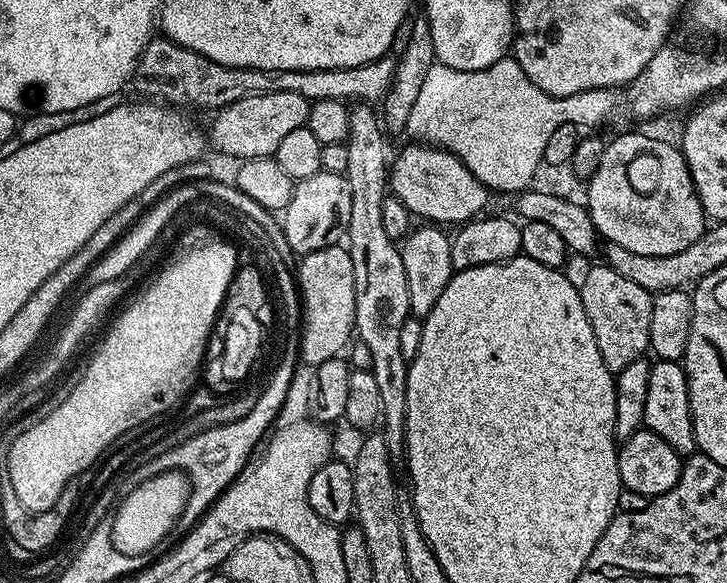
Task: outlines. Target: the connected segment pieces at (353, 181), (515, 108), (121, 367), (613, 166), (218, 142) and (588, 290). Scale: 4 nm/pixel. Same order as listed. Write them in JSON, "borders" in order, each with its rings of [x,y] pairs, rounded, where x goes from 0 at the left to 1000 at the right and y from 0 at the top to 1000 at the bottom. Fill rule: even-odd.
{"borders":[[[[495,175],[480,190],[481,216],[479,218],[479,262],[481,264],[481,285],[473,293],[481,312],[481,381],[476,400],[476,424],[481,443],[487,449],[487,491],[490,492],[490,561],[488,575],[494,588],[501,590],[509,600],[513,623],[512,640],[514,657],[520,660],[520,676],[525,683],[525,746],[541,798],[550,799],[557,794],[556,774],[556,732],[558,731],[558,655],[561,654],[563,619],[553,607],[553,593],[547,588],[547,578],[553,566],[553,552],[563,547],[564,497],[558,491],[558,456],[553,456],[553,436],[546,413],[531,401],[525,388],[525,346],[535,334],[535,290],[536,264],[534,268],[534,240],[528,235],[530,221],[525,218],[524,201],[519,187],[505,177]]],[[[695,99],[680,106],[680,113],[674,113],[669,120],[624,120],[619,113],[601,106],[591,113],[591,120],[586,120],[586,134],[580,134],[580,154],[575,154],[575,170],[569,175],[569,189],[564,189],[558,226],[560,232],[568,233],[565,237],[568,242],[582,244],[585,249],[611,256],[619,264],[627,266],[640,281],[642,292],[646,292],[646,298],[652,298],[652,305],[657,305],[678,331],[704,329],[703,333],[714,333],[730,317],[726,314],[736,305],[737,293],[746,288],[751,242],[757,237],[757,230],[762,230],[762,223],[768,223],[768,216],[779,216],[780,213],[790,213],[799,223],[824,221],[820,220],[824,213],[834,211],[846,196],[847,184],[853,178],[853,172],[847,165],[851,163],[839,151],[806,154],[801,161],[784,161],[783,165],[758,165],[751,161],[751,154],[740,154],[740,148],[735,148],[735,141],[729,141],[729,134],[724,134],[718,113],[713,113],[708,99]]],[[[297,412],[293,419],[275,419],[264,425],[249,446],[242,446],[165,544],[116,631],[110,654],[94,672],[94,681],[61,715],[50,717],[39,748],[19,751],[8,777],[11,784],[14,834],[25,847],[25,861],[41,880],[69,875],[83,858],[88,835],[105,813],[128,801],[132,787],[180,734],[209,720],[237,700],[248,678],[260,671],[259,657],[271,650],[283,611],[286,581],[294,576],[298,542],[307,525],[308,508],[325,472],[325,432],[314,419]]],[[[864,226],[860,233],[838,238],[831,250],[828,278],[823,278],[823,292],[807,304],[806,316],[806,355],[821,400],[835,417],[861,422],[861,429],[872,429],[872,436],[933,436],[933,429],[944,429],[944,422],[960,415],[971,395],[971,372],[941,276],[941,262],[928,245],[917,247],[902,233],[884,233],[880,226]]],[[[384,158],[382,161],[355,161],[333,168],[316,182],[301,187],[292,206],[289,247],[298,261],[325,268],[329,274],[348,274],[351,268],[378,269],[388,237],[399,223],[410,223],[424,211],[426,173],[415,161]]],[[[821,453],[821,460],[805,470],[803,482],[796,482],[795,492],[806,545],[812,545],[812,566],[817,566],[817,587],[823,587],[823,607],[828,607],[828,621],[838,635],[849,642],[893,602],[898,503],[856,477],[835,453]]]]}

